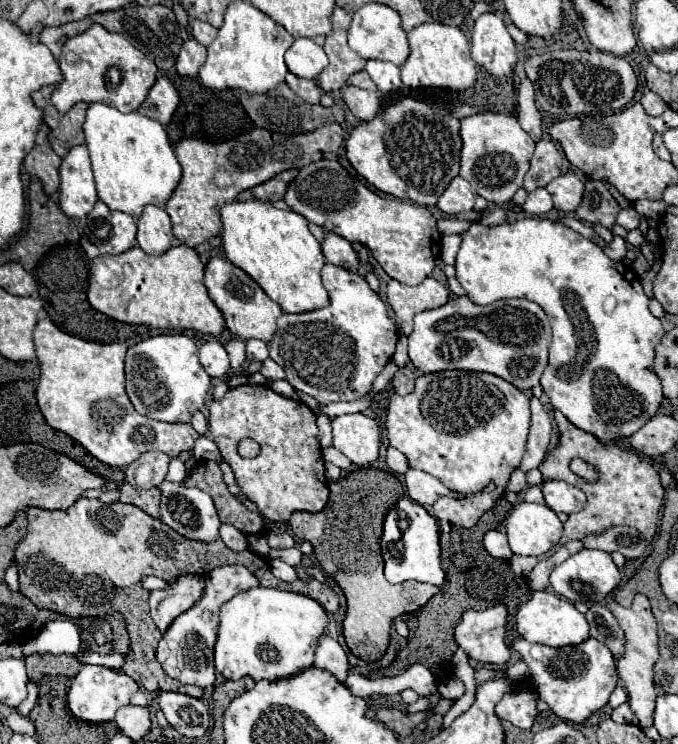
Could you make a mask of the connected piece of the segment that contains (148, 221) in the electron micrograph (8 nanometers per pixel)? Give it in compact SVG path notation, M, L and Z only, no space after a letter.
M145 206L137 222L137 242L147 254L163 254L171 248L173 232L169 214L159 206Z

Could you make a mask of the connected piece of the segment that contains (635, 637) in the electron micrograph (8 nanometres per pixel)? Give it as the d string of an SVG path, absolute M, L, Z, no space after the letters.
M638 593L629 608L617 604L617 600L607 600L605 606L611 610L611 614L617 618L619 626L625 632L625 650L623 656L617 660L617 670L623 686L629 692L629 706L637 718L637 724L641 728L653 726L653 712L655 712L655 684L653 684L653 664L659 658L657 652L657 622L651 614L651 606L648 598Z

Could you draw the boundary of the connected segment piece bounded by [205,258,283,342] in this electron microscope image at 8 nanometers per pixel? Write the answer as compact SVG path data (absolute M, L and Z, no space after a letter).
M211 258L207 268L205 268L205 286L207 286L209 296L215 302L215 306L223 312L227 328L235 336L239 336L241 340L259 338L263 342L269 342L273 338L273 334L276 331L277 318L283 314L283 310L241 268L233 266L225 258Z

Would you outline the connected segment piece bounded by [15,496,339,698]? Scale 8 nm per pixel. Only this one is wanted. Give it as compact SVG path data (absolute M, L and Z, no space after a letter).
M81 496L67 510L51 512L43 508L29 508L27 520L27 534L15 550L21 594L25 594L37 608L53 610L67 618L99 618L103 614L121 612L127 620L131 652L127 654L125 664L119 668L119 672L125 672L149 692L171 690L193 698L203 698L205 694L199 686L185 686L169 678L155 658L155 648L161 634L149 616L147 590L141 588L141 578L147 574L155 574L159 578L177 578L181 574L207 576L219 566L243 564L259 578L261 586L265 588L309 596L327 612L335 612L339 606L335 592L327 584L321 584L317 580L297 580L291 584L281 582L271 574L269 564L253 552L233 552L221 538L213 542L183 538L161 520L149 516L133 504L103 504L97 498Z

